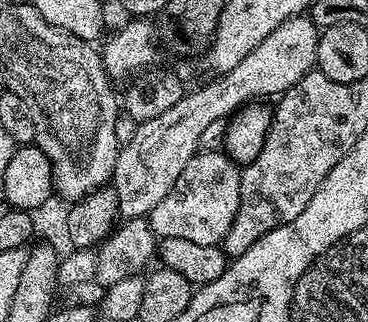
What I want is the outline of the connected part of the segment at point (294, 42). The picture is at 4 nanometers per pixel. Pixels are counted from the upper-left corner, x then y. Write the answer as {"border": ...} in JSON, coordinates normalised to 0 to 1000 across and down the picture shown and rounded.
{"border":[[[842,50],[788,53],[772,71],[761,71],[761,84],[750,84],[750,96],[739,96],[739,109],[728,109],[728,121],[717,121],[717,134],[707,134],[707,146],[674,158],[674,171],[663,171],[663,183],[652,183],[652,196],[641,196],[641,208],[630,208],[630,220],[584,236],[571,245],[582,252],[565,255],[552,276],[538,276],[530,289],[508,286],[489,307],[489,320],[478,320],[478,332],[457,332],[457,345],[446,345],[446,357],[424,357],[424,370],[383,379],[367,398],[375,404],[356,419],[353,441],[345,450],[340,441],[323,460],[315,494],[304,581],[315,593],[323,665],[342,680],[356,674],[405,677],[424,630],[435,630],[435,618],[446,618],[446,606],[457,606],[457,593],[467,593],[467,581],[478,581],[478,556],[489,556],[489,531],[500,531],[500,519],[511,519],[511,506],[524,494],[530,475],[541,472],[554,394],[565,394],[565,382],[611,379],[617,366],[693,307],[734,307],[723,301],[739,298],[736,304],[742,304],[747,295],[774,289],[823,233],[856,211],[864,186],[867,112],[870,93]]]}

